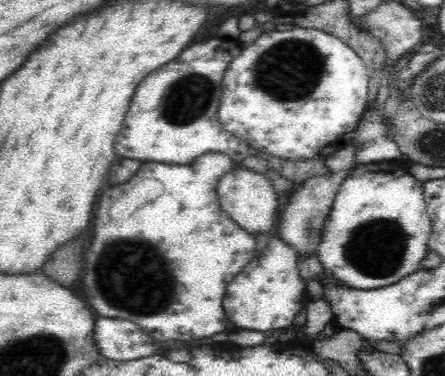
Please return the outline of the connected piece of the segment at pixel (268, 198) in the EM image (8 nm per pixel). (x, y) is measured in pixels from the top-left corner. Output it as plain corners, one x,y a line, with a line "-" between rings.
236,164
226,172
218,182
218,202
222,210
249,234
270,234
270,229
277,228
278,221
278,194
274,191
270,180
264,174

